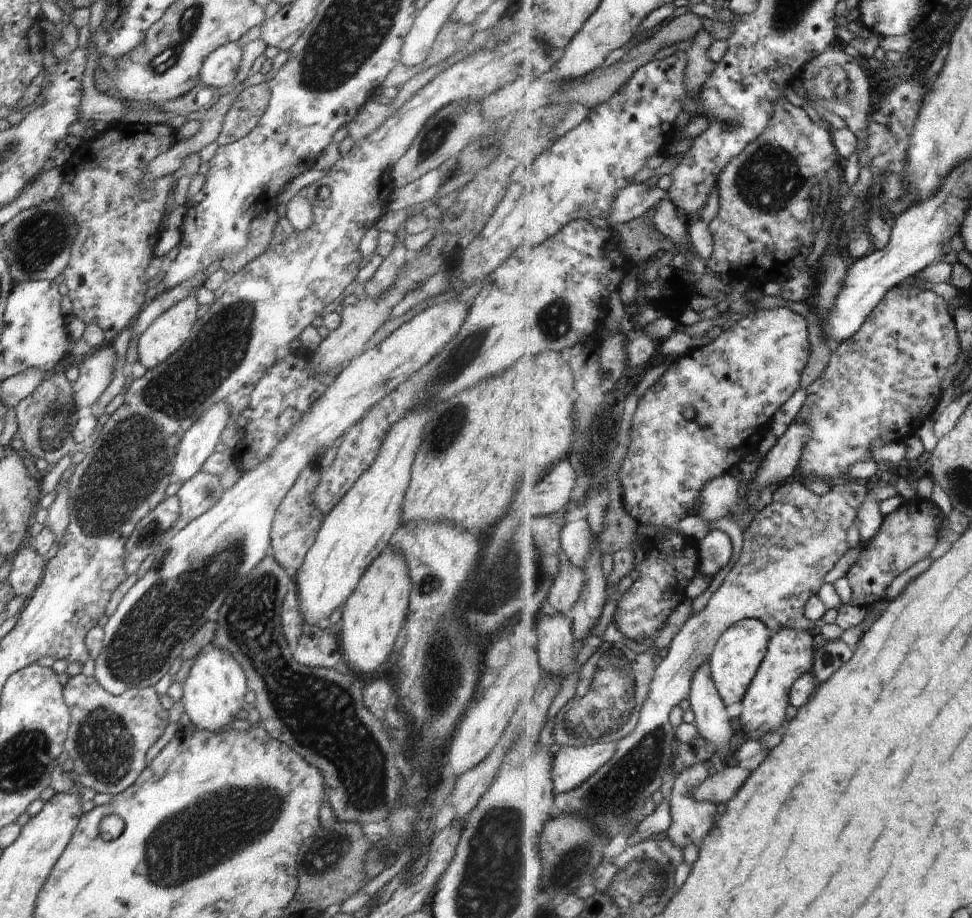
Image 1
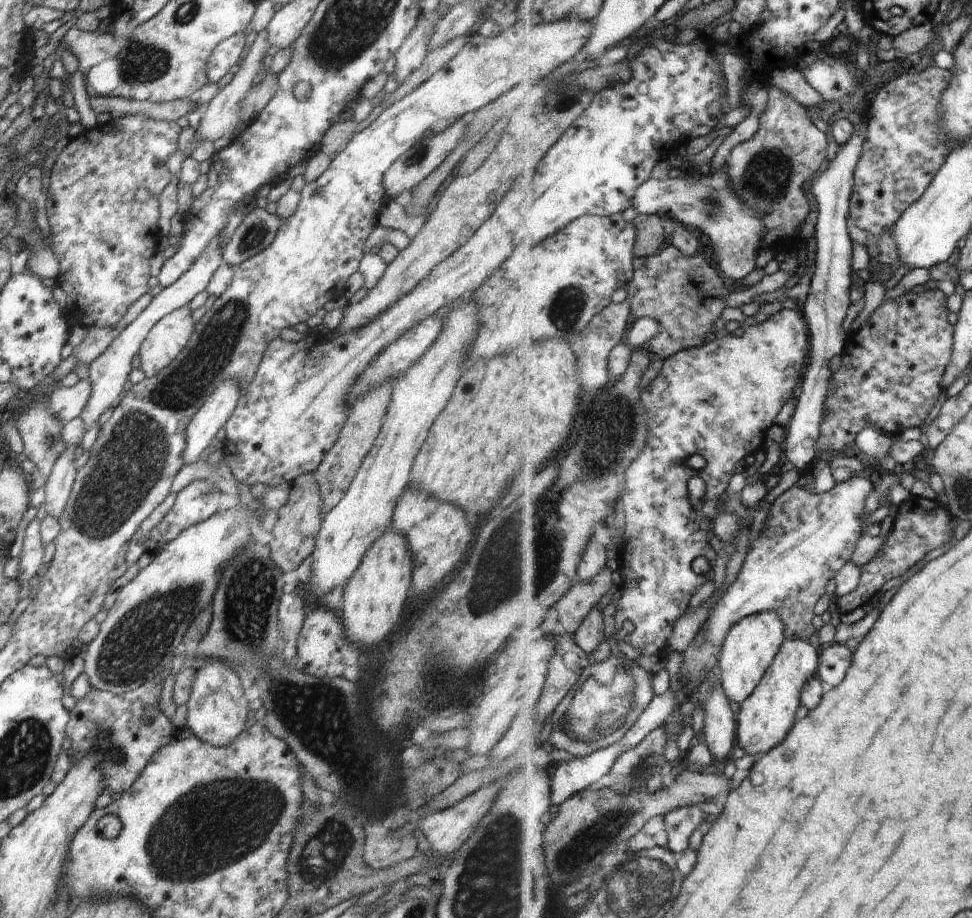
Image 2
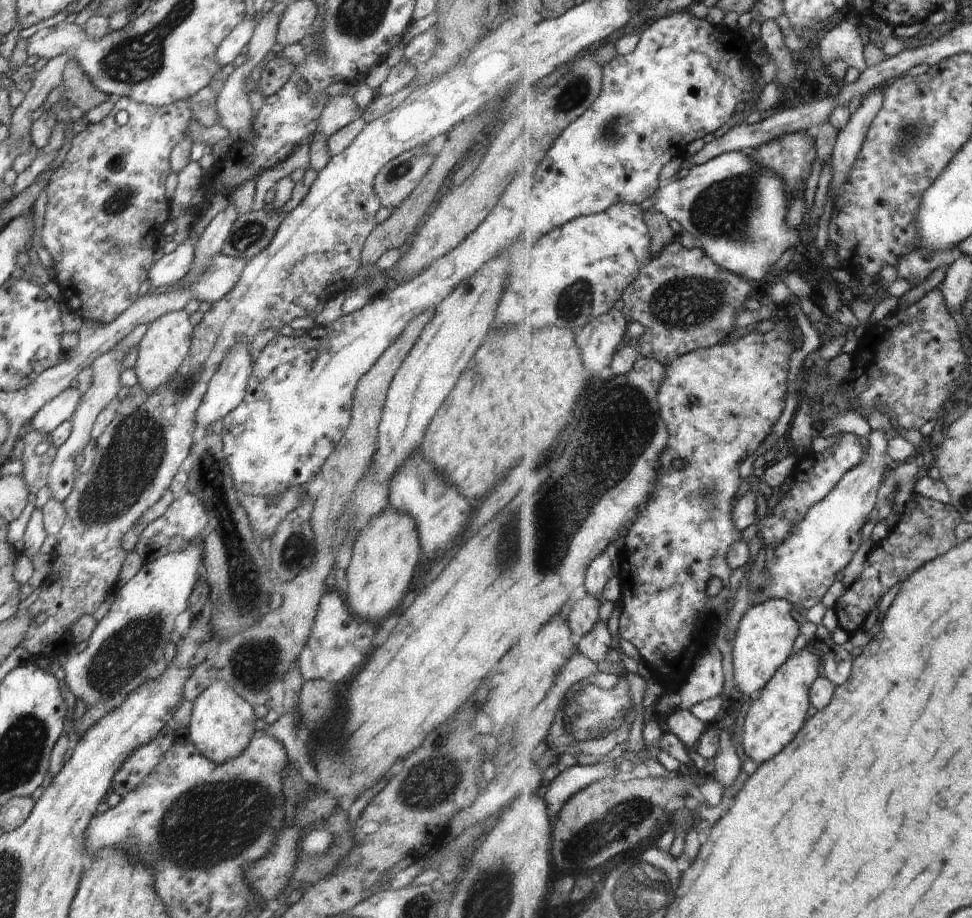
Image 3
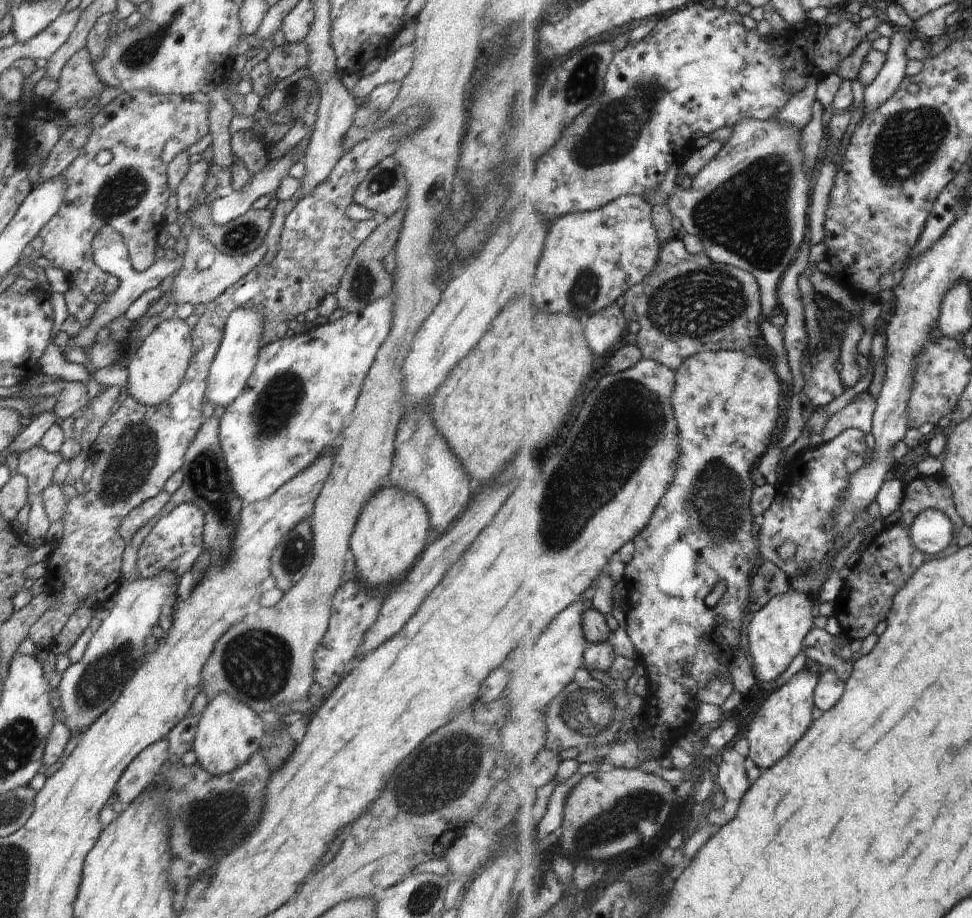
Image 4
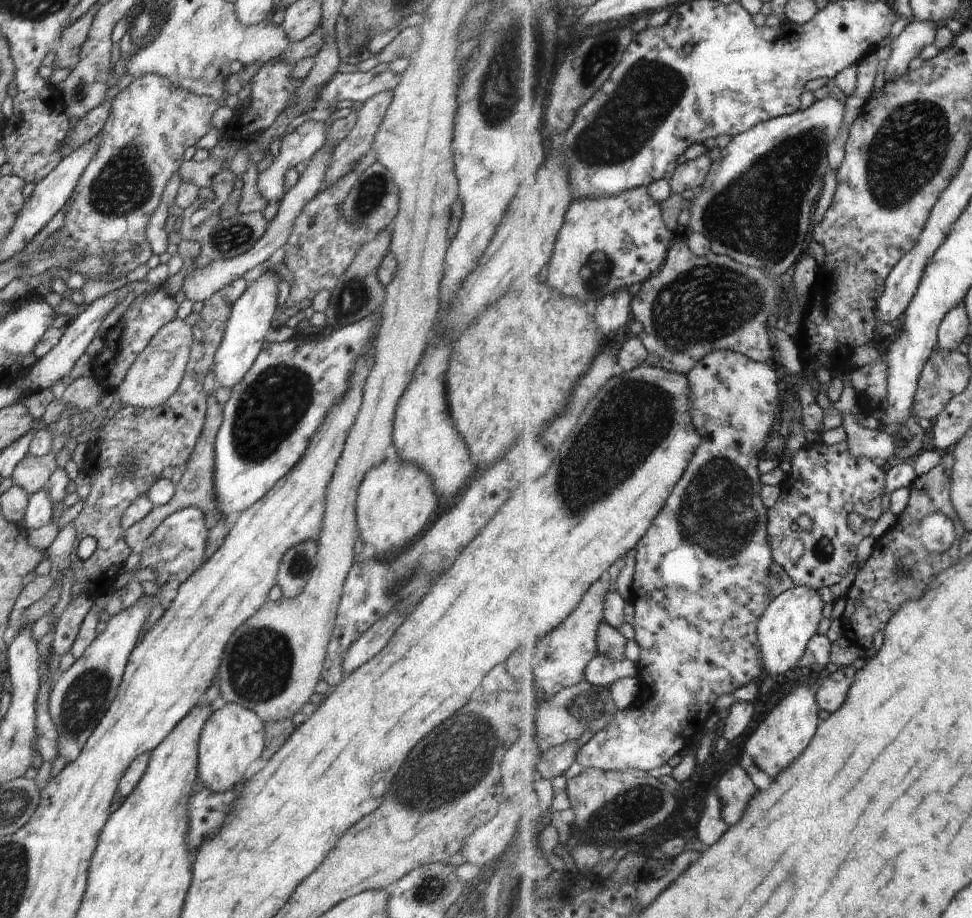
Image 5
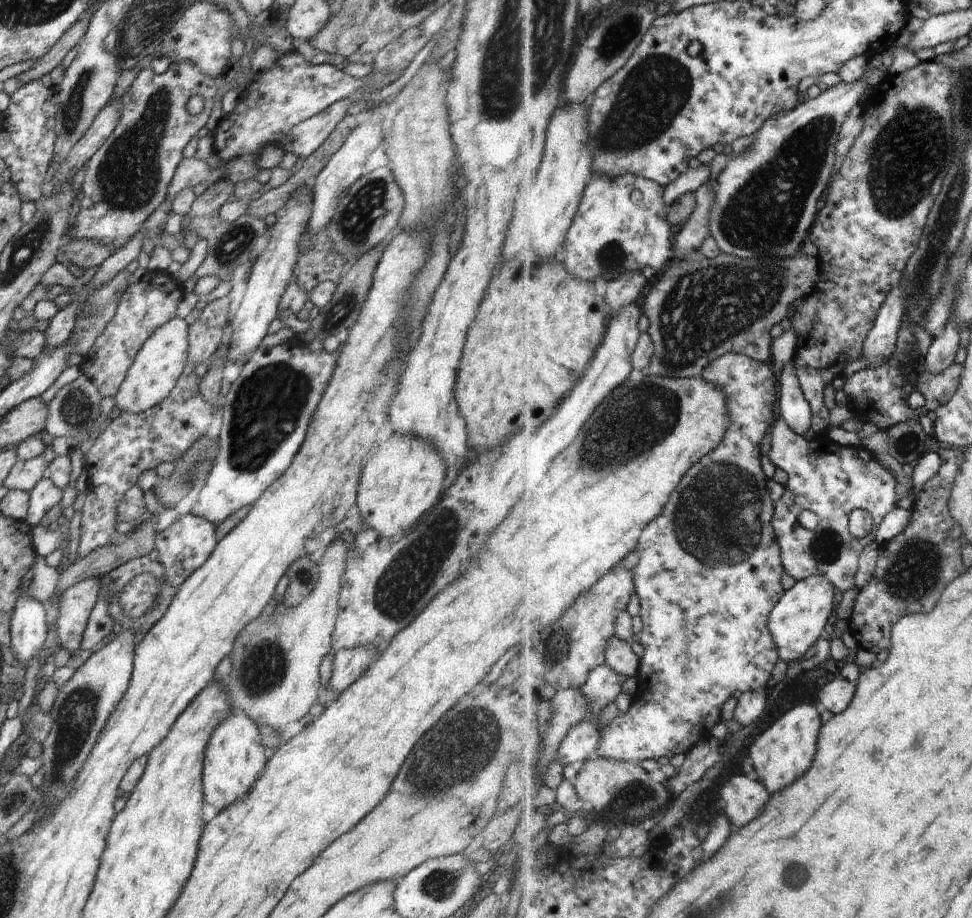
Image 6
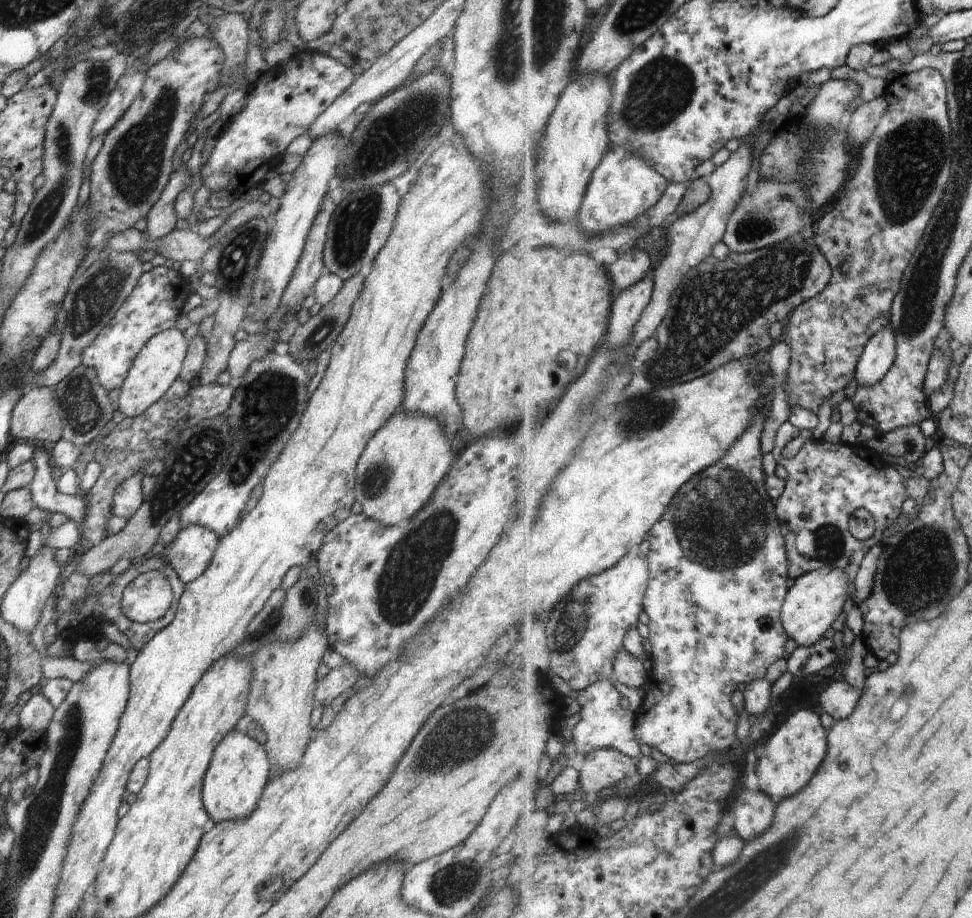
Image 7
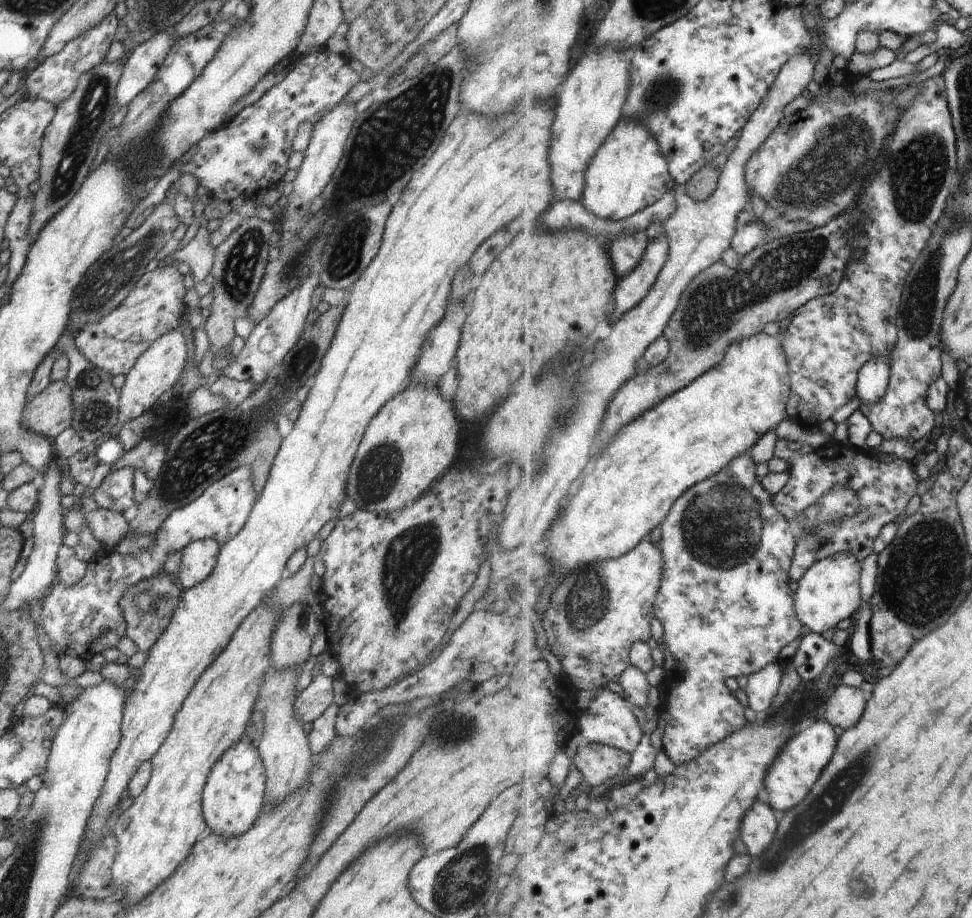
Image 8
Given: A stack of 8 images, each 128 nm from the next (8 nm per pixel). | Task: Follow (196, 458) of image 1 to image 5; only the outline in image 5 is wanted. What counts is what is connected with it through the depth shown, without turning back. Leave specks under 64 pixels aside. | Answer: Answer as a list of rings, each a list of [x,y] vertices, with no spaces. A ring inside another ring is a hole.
[[[267,269],[246,288],[242,296],[232,306],[222,344],[214,357],[214,371],[212,372],[215,377],[212,383],[214,387],[224,386],[230,390],[238,382],[242,382],[246,372],[252,368],[254,360],[258,358],[258,354],[262,350],[266,334],[270,331],[270,324],[278,315],[276,299],[278,298],[279,283],[282,281],[278,272]]]

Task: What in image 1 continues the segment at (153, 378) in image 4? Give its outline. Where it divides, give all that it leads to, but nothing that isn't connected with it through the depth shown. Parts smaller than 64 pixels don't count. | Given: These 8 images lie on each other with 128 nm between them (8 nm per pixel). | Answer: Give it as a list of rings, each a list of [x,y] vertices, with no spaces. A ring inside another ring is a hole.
[[[197,292],[185,297],[159,315],[139,336],[139,362],[147,370],[165,362],[184,345],[198,319],[199,305]]]

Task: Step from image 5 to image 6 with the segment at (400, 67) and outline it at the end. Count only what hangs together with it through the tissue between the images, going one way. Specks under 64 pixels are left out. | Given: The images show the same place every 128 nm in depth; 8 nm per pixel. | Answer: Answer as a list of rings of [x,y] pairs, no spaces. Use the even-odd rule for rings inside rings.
[[[294,50],[282,53],[272,68],[255,73],[254,79],[240,95],[232,114],[218,121],[213,131],[213,152],[219,158],[218,164],[238,158],[242,154],[255,155],[262,146],[278,146],[294,126],[326,110],[334,102],[362,92],[364,88],[388,86],[400,76],[398,70],[392,70],[356,79],[330,63],[308,64],[308,61]]]

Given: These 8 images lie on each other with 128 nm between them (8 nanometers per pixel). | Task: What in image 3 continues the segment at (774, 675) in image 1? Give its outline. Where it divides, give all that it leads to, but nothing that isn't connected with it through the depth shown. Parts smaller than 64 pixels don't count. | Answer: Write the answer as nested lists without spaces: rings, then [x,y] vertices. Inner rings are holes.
[[[805,648],[800,654],[792,655],[786,664],[762,691],[746,714],[743,725],[745,752],[758,762],[768,762],[780,754],[806,724],[806,714],[812,705],[811,690],[814,683],[824,674],[822,660],[816,651]]]

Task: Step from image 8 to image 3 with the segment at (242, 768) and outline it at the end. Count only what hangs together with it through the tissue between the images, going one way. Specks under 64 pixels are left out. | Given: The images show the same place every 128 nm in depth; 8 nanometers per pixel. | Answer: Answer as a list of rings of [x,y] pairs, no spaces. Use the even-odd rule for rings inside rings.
[[[216,680],[194,700],[187,738],[208,760],[219,765],[226,764],[248,748],[256,732],[256,720],[248,701],[240,698],[224,680]]]

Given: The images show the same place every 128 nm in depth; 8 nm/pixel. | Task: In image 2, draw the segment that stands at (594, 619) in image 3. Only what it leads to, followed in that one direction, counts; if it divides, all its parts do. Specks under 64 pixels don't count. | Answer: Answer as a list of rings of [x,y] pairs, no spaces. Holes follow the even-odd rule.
[[[612,568],[597,575],[593,580],[581,580],[572,585],[571,590],[554,607],[555,624],[564,627],[568,633],[576,635],[583,622],[590,615],[594,607],[598,606],[604,594],[612,588],[612,591],[620,593],[621,588],[612,580]]]

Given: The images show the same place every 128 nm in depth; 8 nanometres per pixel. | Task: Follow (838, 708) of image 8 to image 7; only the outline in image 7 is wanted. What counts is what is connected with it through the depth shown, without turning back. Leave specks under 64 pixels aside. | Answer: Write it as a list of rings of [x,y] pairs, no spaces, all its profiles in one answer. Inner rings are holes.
[[[845,680],[830,685],[822,694],[822,711],[833,718],[848,718],[860,702],[860,692]]]

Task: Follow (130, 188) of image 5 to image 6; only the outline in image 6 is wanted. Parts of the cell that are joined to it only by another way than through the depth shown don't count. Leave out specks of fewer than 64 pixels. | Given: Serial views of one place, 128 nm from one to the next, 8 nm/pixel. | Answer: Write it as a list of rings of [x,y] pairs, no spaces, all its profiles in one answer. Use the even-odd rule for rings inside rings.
[[[186,60],[172,61],[169,68],[161,74],[156,74],[147,67],[136,76],[128,91],[123,94],[120,120],[114,132],[87,162],[80,188],[78,215],[72,226],[72,238],[98,240],[100,244],[112,246],[117,251],[138,234],[150,215],[165,201],[168,186],[183,159],[182,150],[196,136],[198,130],[206,126],[217,90],[216,80],[202,74],[194,66],[194,62]],[[192,96],[204,98],[204,108],[196,115],[192,115],[186,108]]]

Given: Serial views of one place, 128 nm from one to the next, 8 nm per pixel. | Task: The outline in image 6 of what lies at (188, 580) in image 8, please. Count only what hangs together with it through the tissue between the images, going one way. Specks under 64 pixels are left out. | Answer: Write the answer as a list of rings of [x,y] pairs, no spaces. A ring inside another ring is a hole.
[[[189,513],[180,515],[170,528],[156,533],[155,548],[159,552],[157,562],[164,568],[162,577],[165,582],[170,586],[180,586],[192,572],[196,572],[210,558],[218,544],[214,534],[215,527],[208,520]]]

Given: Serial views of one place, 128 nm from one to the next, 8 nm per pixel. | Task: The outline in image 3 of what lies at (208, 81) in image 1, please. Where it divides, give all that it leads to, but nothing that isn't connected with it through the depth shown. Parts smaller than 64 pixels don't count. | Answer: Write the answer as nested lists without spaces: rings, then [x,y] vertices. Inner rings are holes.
[[[246,14],[240,24],[237,24],[234,30],[224,38],[224,42],[216,50],[216,64],[218,66],[228,66],[228,64],[232,64],[236,60],[236,56],[241,54],[242,48],[250,42],[257,21],[256,18],[250,18],[250,15]]]

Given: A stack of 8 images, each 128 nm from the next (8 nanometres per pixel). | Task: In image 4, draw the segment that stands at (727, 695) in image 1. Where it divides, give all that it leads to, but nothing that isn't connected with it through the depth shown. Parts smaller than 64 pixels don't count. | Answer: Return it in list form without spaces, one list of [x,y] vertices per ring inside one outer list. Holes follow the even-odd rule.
[[[795,589],[774,598],[763,610],[752,614],[753,620],[748,627],[750,637],[749,656],[754,659],[756,679],[774,682],[780,674],[788,670],[794,658],[803,652],[804,640],[814,629],[817,615],[817,602],[812,602],[805,593]]]

